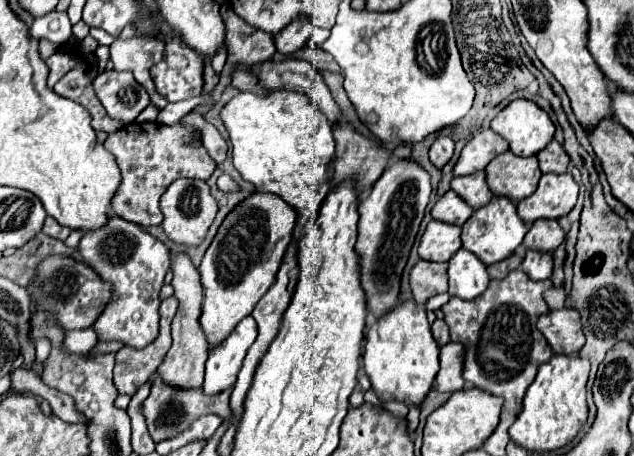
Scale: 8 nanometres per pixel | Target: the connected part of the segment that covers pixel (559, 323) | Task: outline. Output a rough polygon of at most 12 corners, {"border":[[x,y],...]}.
{"border":[[551,310],[539,332],[555,354],[577,356],[585,342],[577,310]]}

